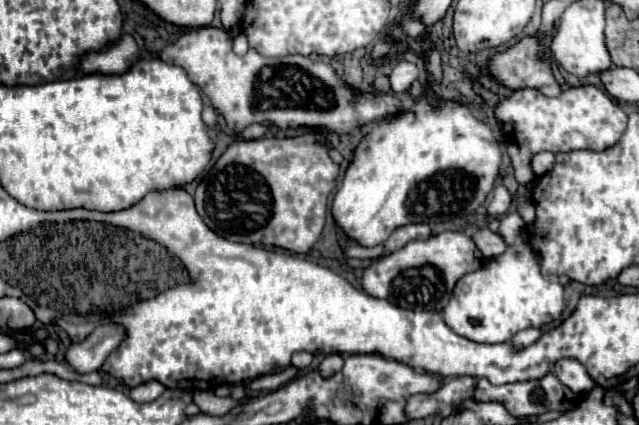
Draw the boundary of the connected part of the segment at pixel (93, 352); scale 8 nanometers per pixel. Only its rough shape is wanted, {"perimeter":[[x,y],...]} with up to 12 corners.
{"perimeter":[[101,325],[71,345],[65,361],[77,373],[99,371],[123,341],[121,325]]}

